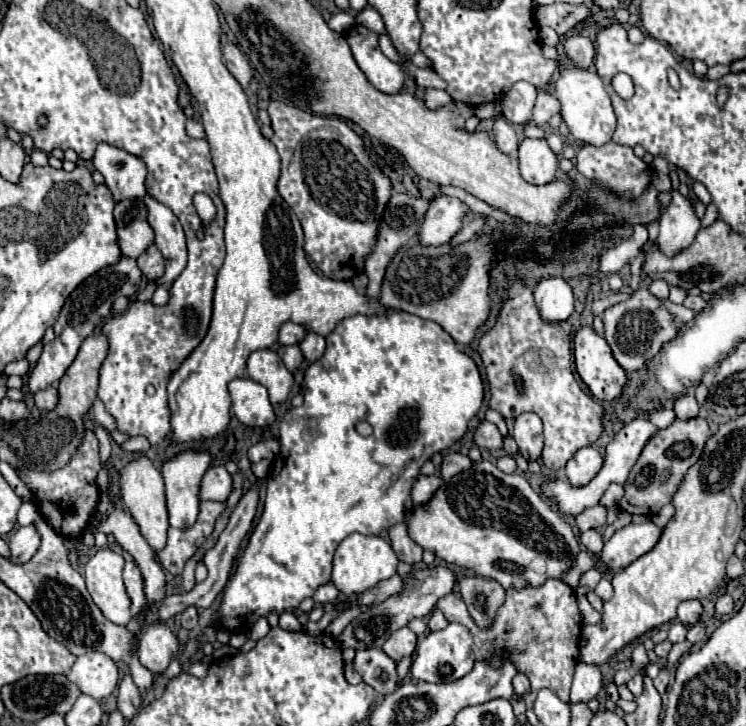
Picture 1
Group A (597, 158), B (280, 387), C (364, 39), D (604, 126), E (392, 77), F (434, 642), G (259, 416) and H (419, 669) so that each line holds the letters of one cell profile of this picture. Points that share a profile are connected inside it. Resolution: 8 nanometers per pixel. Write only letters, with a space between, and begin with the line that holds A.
A
B
C E
D
F H
G

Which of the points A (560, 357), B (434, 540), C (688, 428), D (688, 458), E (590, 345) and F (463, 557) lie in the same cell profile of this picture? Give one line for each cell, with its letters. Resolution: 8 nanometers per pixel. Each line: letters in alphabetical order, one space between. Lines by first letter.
A
B F
C D
E

